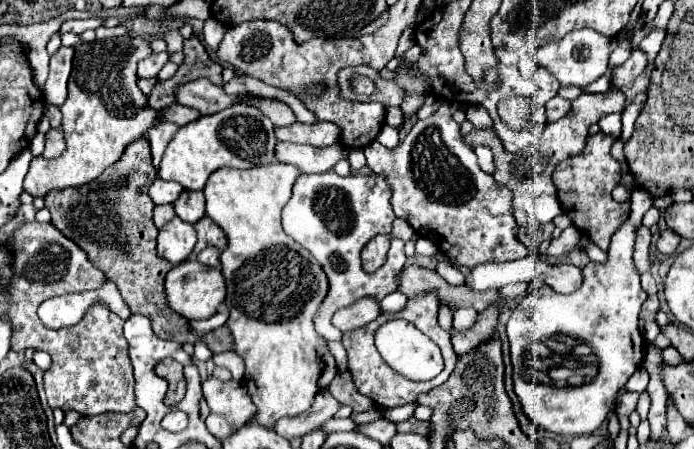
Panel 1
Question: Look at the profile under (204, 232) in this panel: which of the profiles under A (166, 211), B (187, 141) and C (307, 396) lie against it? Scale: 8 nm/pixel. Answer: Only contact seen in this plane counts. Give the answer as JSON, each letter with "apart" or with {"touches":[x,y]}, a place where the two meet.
{"A":"apart","B":"apart","C":{"touches":[221,229]}}

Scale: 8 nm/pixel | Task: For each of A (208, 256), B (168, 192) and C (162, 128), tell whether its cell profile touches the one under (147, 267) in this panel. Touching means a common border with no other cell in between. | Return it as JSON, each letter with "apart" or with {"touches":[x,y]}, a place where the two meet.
{"A":"apart","B":{"touches":[148,189]},"C":{"touches":[150,152]}}

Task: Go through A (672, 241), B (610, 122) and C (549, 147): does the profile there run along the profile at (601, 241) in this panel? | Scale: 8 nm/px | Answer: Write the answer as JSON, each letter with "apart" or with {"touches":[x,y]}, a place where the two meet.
{"A":"apart","B":{"touches":[609,133]},"C":{"touches":[566,159]}}

